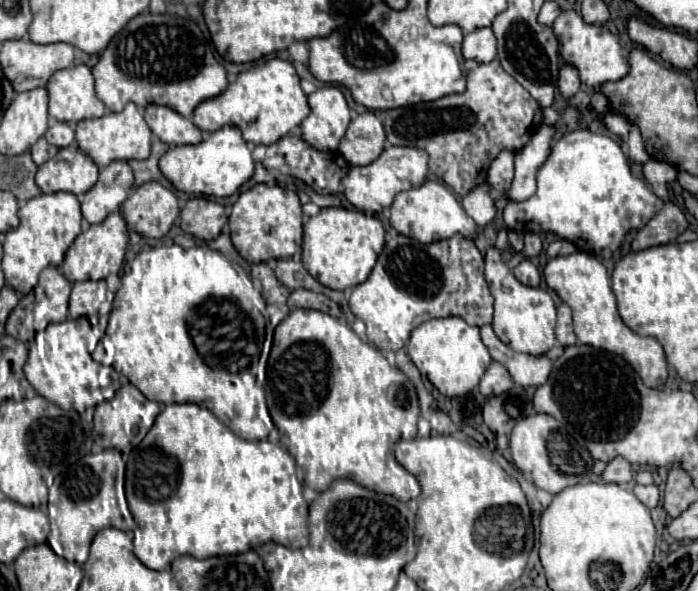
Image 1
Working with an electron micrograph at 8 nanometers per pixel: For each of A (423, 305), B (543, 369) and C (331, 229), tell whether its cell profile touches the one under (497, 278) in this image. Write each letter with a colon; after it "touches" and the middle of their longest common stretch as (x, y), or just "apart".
A: touches (488, 289)
B: touches (512, 348)
C: apart

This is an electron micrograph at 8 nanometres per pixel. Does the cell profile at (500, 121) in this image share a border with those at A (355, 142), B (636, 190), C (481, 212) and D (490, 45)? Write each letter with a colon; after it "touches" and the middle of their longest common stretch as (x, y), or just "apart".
A: touches (384, 130)
B: apart
C: touches (472, 188)
D: touches (479, 61)

